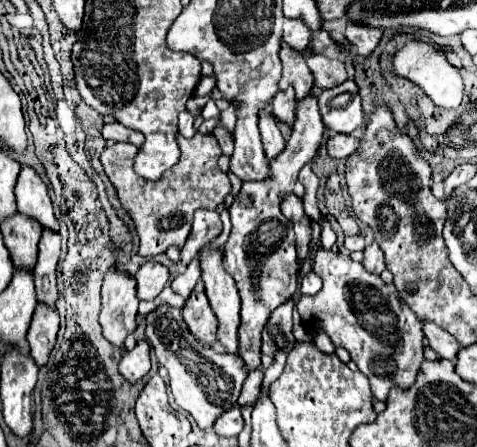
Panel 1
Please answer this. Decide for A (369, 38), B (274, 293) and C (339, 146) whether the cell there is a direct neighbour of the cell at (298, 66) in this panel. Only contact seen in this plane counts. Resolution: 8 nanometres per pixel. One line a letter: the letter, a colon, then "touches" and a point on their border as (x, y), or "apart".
A: apart
B: touches (305, 98)
C: apart

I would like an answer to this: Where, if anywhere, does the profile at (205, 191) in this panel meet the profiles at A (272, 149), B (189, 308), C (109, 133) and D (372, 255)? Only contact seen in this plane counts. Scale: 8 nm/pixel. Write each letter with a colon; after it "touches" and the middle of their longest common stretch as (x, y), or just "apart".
A: apart
B: apart
C: touches (124, 142)
D: apart

